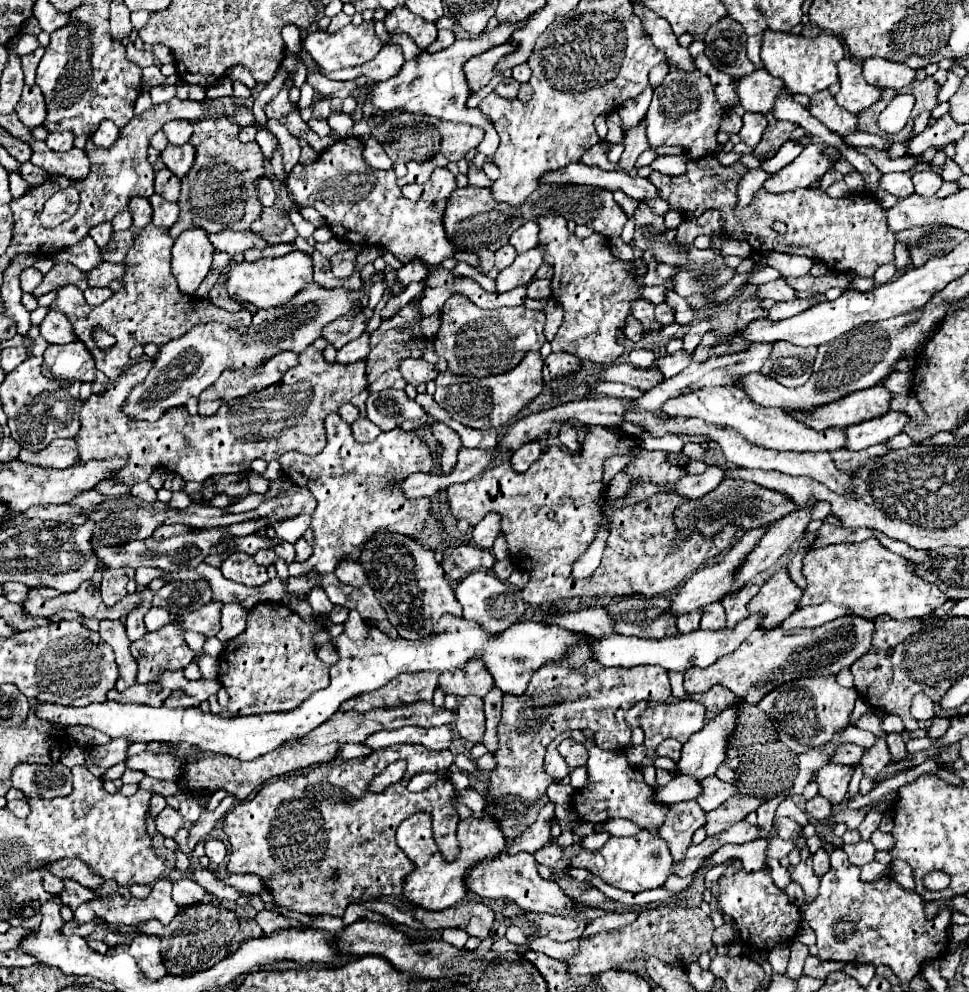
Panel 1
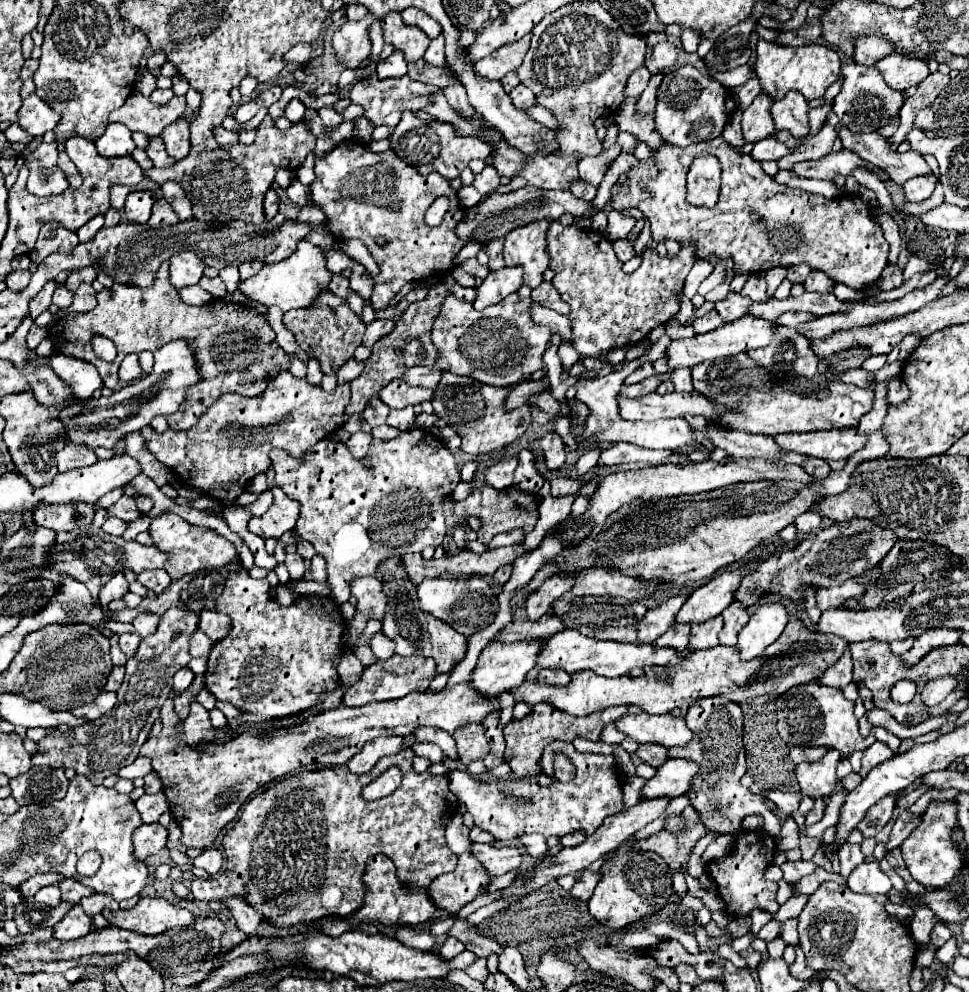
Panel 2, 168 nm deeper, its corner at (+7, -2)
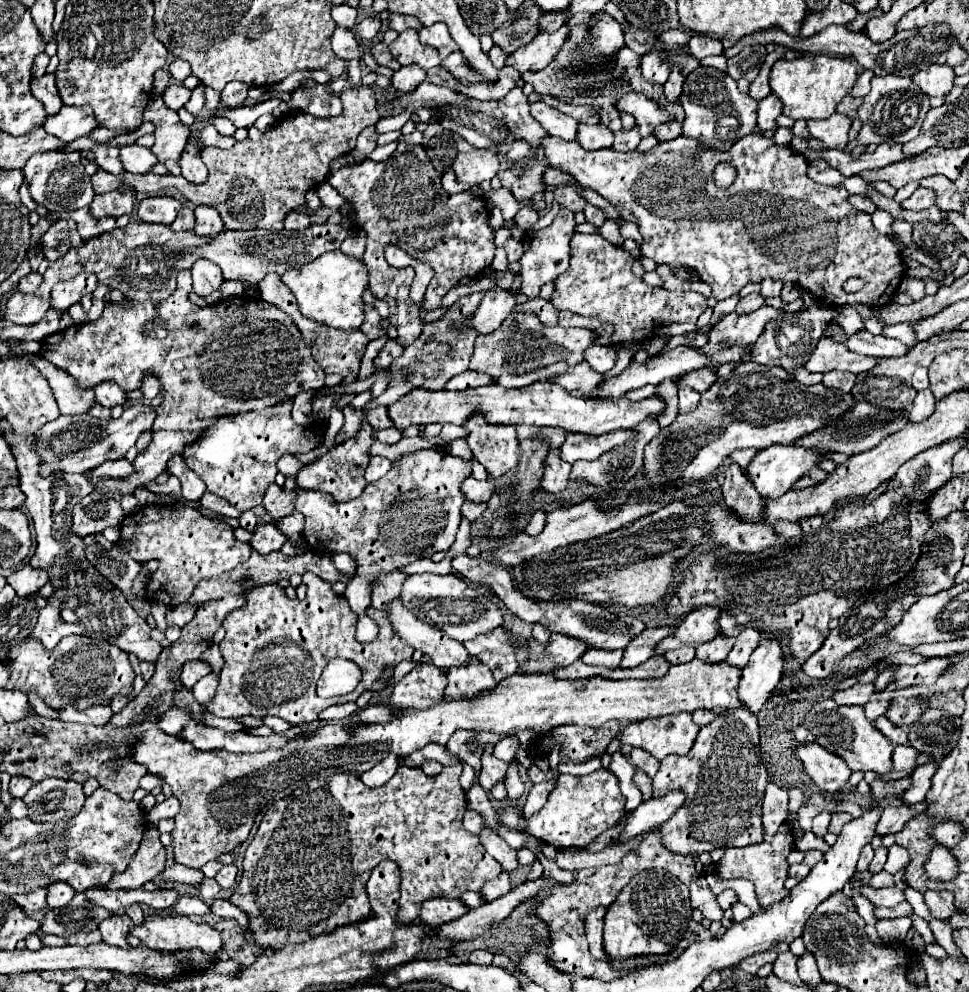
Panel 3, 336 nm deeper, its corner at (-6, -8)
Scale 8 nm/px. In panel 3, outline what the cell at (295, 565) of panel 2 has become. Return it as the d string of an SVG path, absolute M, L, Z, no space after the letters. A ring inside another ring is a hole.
M311 572L303 574L303 584L307 584L307 600L303 602L289 600L285 590L277 584L265 584L247 594L249 604L245 608L229 614L223 622L227 636L219 644L225 666L219 674L217 694L205 706L207 712L211 712L213 706L213 714L221 718L279 716L295 726L311 724L317 722L319 712L327 706L355 702L367 690L383 690L387 682L381 682L381 672L385 668L395 668L403 660L411 660L413 648L397 636L385 612L375 608L367 610L367 616L377 622L379 634L369 644L357 642L357 614L349 608L345 596L335 594L329 582ZM333 658L355 662L361 668L363 678L353 692L323 700L317 696L315 688L323 668Z

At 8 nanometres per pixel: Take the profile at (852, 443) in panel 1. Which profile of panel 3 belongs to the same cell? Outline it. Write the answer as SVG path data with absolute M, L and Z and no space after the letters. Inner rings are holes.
M787 444L787 446L771 446L771 448L765 448L765 450L759 450L755 454L755 458L749 462L749 466L745 468L745 474L747 474L747 480L751 480L751 484L755 486L755 490L761 494L761 496L783 496L807 470L811 470L821 458L825 456L819 456L815 454L813 450L805 450L805 448L797 448L793 444Z

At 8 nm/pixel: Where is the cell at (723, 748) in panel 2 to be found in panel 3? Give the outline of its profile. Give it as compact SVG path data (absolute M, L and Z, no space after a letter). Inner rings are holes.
M745 708L721 712L711 724L699 730L699 736L685 756L671 754L661 760L661 768L653 778L653 798L661 798L667 792L681 790L685 794L685 804L667 820L659 834L665 848L673 854L703 854L715 848L744 847L764 841L762 834L762 799L768 783L768 774L759 752L759 730L757 716L745 712Z

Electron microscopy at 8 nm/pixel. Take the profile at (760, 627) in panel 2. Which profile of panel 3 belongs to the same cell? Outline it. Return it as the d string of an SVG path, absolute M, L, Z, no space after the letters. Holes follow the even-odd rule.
M779 638L765 640L757 646L751 654L749 664L741 672L739 680L739 700L741 704L759 714L763 704L771 698L773 690L777 688L783 672L783 652Z

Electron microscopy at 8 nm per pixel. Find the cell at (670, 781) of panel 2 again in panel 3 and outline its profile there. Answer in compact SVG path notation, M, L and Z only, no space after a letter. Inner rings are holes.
M669 792L667 796L659 798L659 800L647 800L643 802L627 820L625 820L625 828L619 832L619 840L617 844L625 844L653 828L659 828L663 822L669 820L669 816L673 816L677 812L677 808L683 804L685 796L683 792Z

